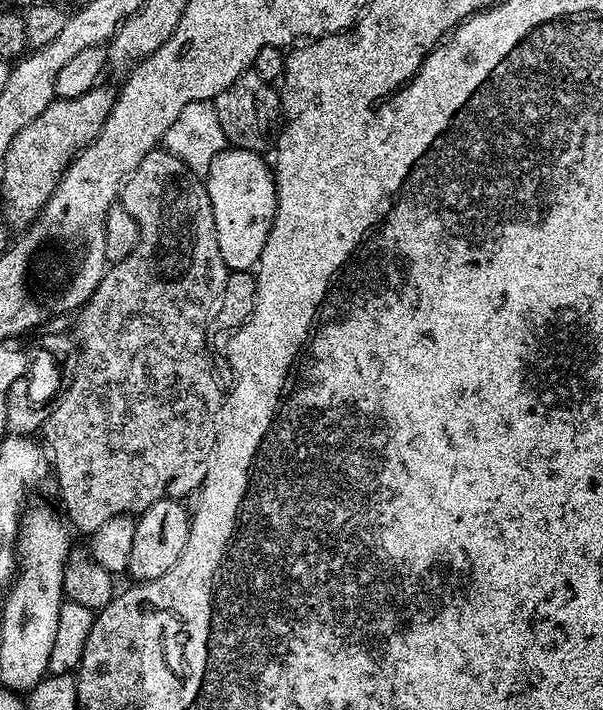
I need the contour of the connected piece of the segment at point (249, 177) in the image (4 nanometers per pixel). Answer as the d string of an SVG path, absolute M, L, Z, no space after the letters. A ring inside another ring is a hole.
M225 147L206 173L210 202L218 234L218 250L228 270L255 269L266 246L266 238L276 216L276 181L273 169L251 148Z

